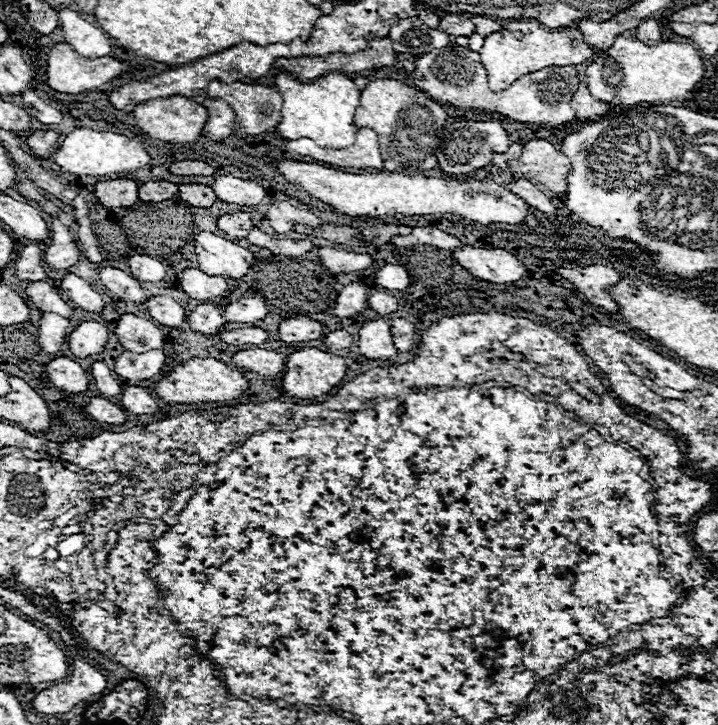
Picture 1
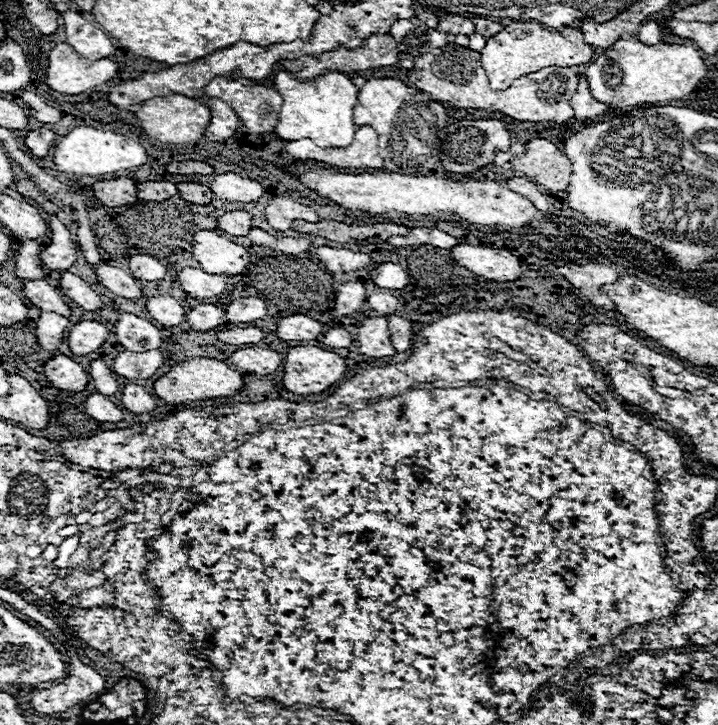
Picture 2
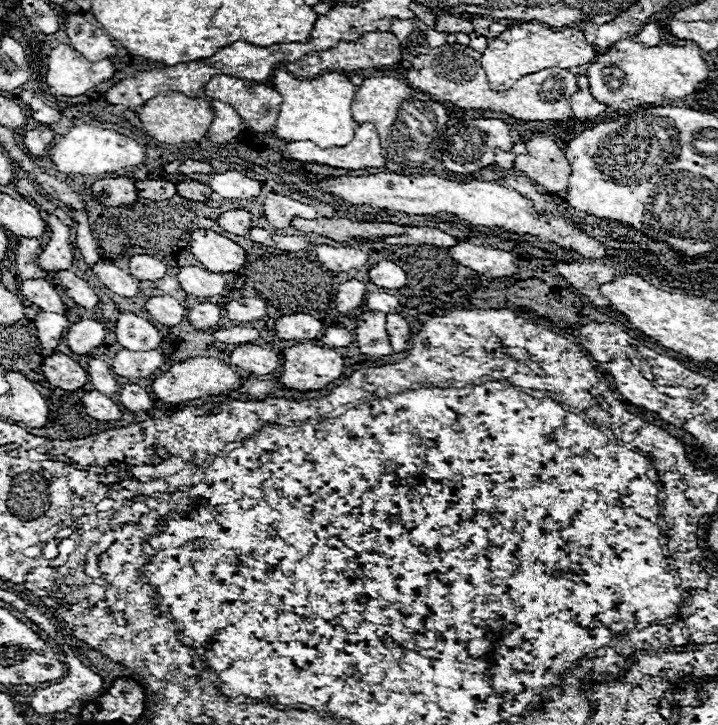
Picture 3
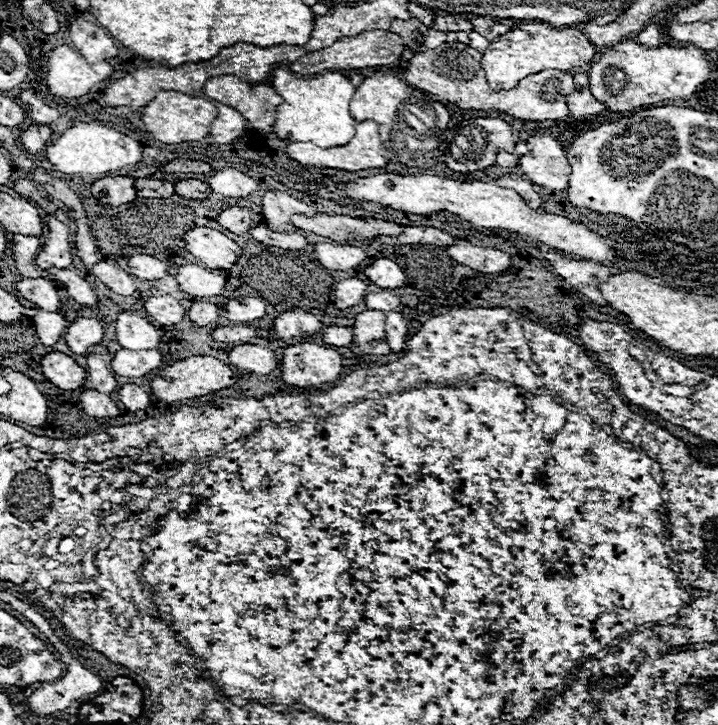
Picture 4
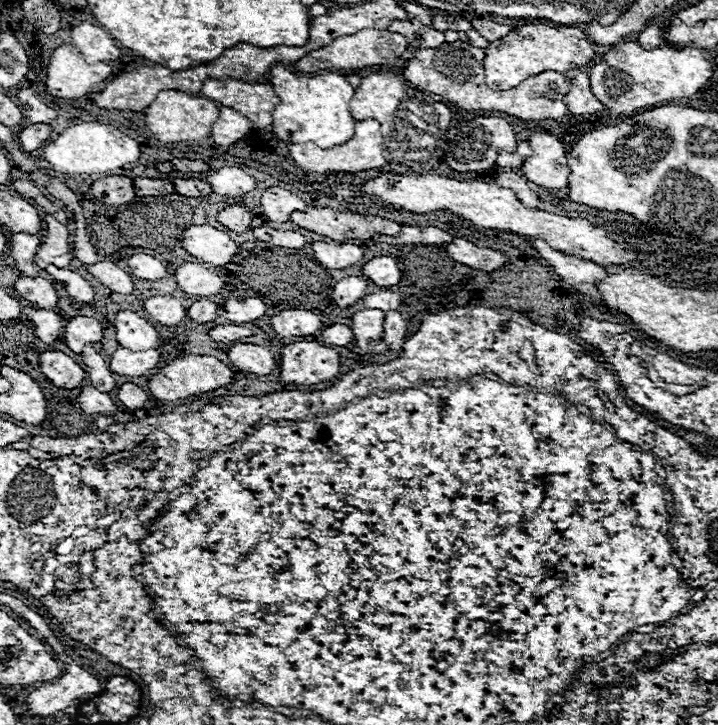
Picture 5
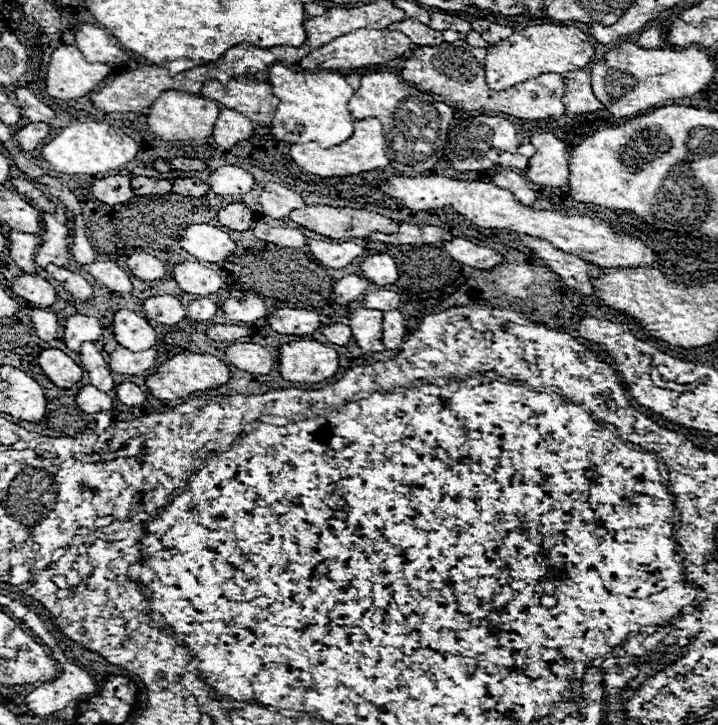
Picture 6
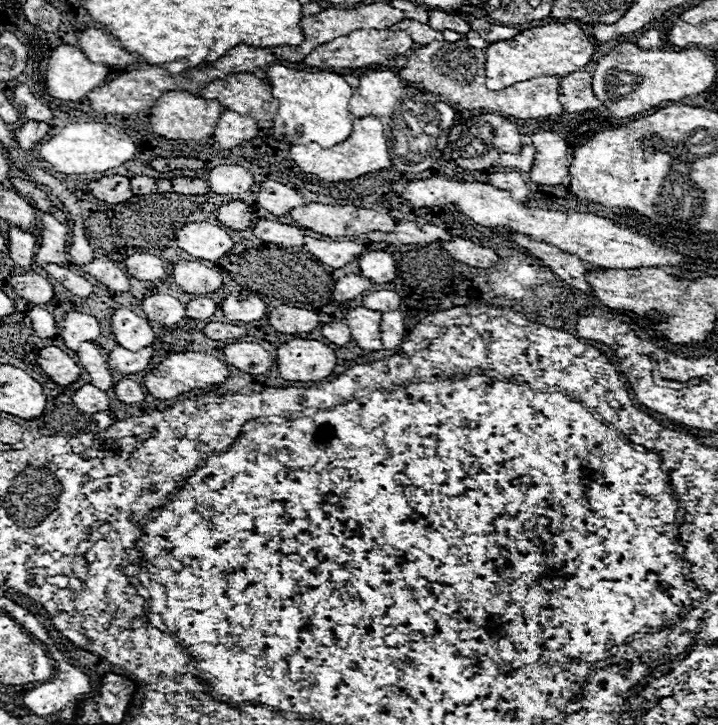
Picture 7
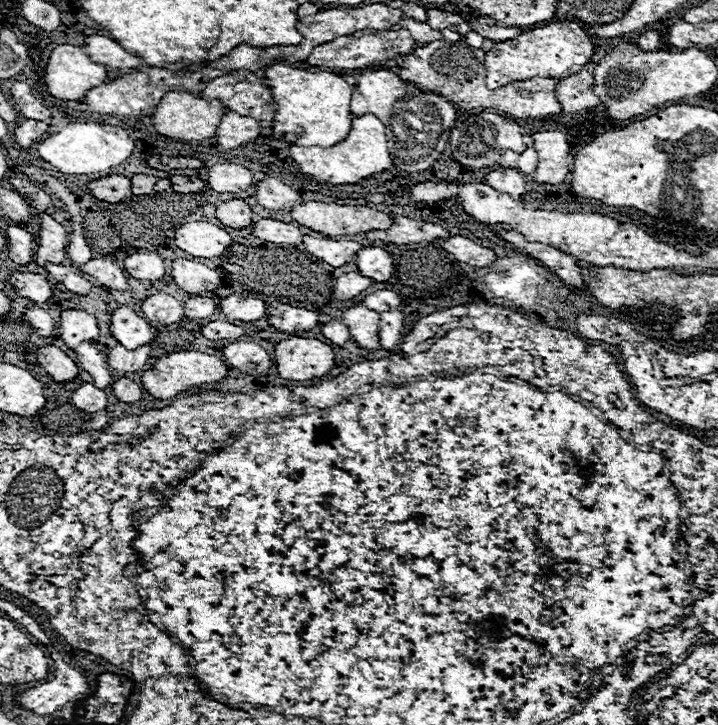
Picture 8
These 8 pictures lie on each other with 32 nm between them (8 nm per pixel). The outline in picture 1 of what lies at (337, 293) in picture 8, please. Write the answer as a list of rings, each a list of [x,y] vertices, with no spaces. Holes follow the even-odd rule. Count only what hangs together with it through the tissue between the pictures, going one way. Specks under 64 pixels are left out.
[[[350,282],[340,288],[336,296],[336,306],[332,312],[338,318],[352,318],[366,308],[368,304],[366,300],[368,300],[368,290],[358,282]]]

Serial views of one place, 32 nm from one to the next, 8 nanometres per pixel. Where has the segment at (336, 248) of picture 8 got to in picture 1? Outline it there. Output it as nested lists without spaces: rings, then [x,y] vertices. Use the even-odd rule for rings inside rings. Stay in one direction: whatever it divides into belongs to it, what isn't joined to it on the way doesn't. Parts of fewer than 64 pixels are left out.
[[[318,248],[320,262],[334,274],[348,274],[348,272],[360,272],[368,266],[374,264],[372,256],[368,254],[356,254],[356,252],[346,252],[346,250],[336,250],[336,248]]]

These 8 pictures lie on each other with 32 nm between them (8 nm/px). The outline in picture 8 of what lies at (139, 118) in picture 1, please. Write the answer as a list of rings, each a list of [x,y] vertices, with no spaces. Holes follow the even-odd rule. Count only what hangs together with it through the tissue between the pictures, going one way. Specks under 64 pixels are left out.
[[[168,92],[158,108],[152,114],[152,122],[158,134],[168,138],[184,138],[184,140],[206,140],[216,134],[220,118],[226,114],[226,106],[220,100],[202,100],[188,92]]]

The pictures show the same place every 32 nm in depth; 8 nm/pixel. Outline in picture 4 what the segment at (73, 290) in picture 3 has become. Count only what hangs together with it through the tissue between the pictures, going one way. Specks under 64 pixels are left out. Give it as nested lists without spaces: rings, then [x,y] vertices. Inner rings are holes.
[[[48,268],[48,272],[52,274],[52,278],[56,282],[60,282],[66,288],[68,296],[74,298],[78,304],[84,304],[84,306],[96,304],[96,294],[88,280],[84,280],[82,276],[78,276],[76,272],[72,272],[68,268]]]

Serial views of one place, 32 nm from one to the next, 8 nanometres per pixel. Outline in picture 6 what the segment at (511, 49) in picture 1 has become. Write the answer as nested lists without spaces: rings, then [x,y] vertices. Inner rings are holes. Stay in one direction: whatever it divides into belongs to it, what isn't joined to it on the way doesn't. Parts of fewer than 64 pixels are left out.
[[[542,24],[528,26],[514,32],[510,38],[490,44],[486,48],[486,84],[492,90],[510,88],[522,80],[536,78],[540,74],[566,74],[584,68],[594,56],[594,48],[588,36],[574,24]]]

